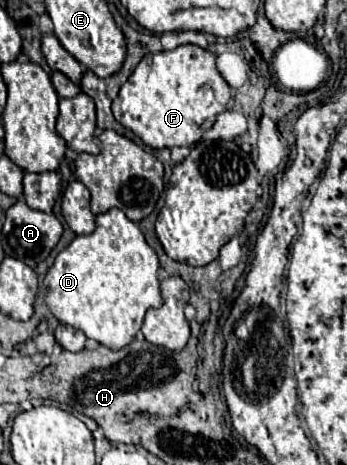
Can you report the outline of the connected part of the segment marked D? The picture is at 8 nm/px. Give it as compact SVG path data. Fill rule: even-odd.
M114 207L96 215L94 233L78 235L58 253L46 273L42 293L60 323L72 325L84 331L88 339L118 351L140 331L144 313L162 305L158 269L158 257L146 243L140 227Z

